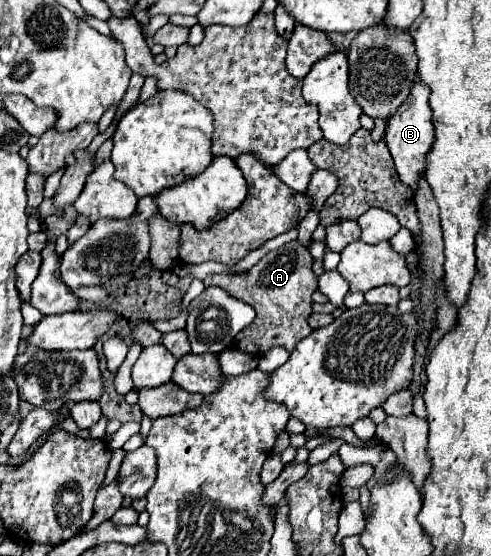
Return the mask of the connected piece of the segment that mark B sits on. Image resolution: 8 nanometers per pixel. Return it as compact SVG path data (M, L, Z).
M414 81L410 87L410 95L408 99L398 107L396 115L390 117L388 127L386 127L386 145L394 157L394 165L396 171L400 175L400 179L410 185L412 189L416 189L416 181L418 177L426 171L426 153L430 151L432 139L434 139L434 127L430 121L430 107L428 107L428 95L430 91L426 89L426 85L422 85L420 81Z

